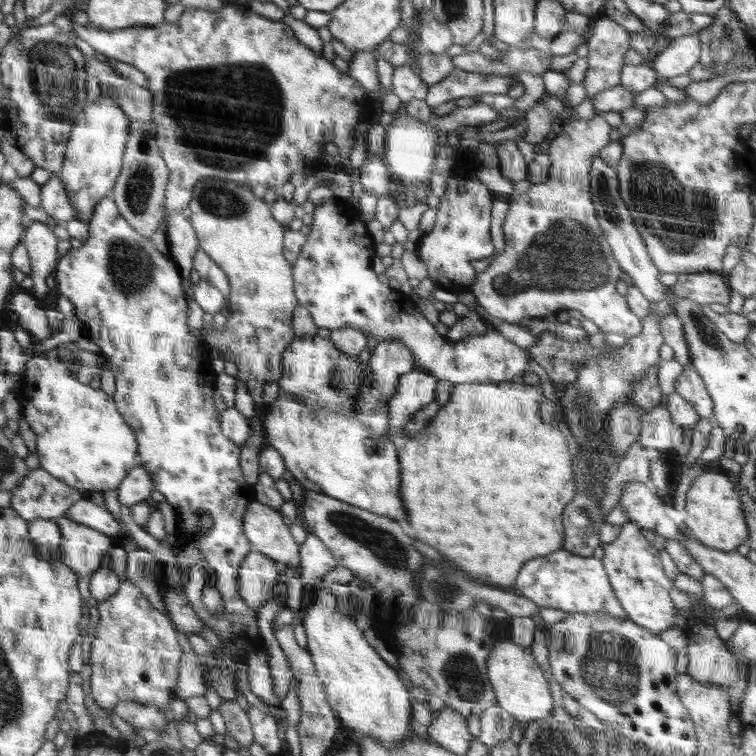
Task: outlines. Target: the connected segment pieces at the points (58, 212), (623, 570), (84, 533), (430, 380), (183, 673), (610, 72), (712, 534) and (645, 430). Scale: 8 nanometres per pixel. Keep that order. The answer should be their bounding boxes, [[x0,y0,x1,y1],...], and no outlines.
[[40,174,79,224],[603,522,678,635],[55,516,111,578],[386,370,438,438],[173,657,205,700],[560,17,631,125],[685,472,749,551],[637,404,674,454]]

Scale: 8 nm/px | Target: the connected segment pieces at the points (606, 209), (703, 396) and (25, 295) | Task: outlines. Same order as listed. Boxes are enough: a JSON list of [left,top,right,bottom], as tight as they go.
[[590,154,669,302],[674,367,713,419],[10,290,52,343]]

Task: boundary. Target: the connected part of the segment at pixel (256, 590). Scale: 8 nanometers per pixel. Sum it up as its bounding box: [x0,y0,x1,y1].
[238,551,280,608]

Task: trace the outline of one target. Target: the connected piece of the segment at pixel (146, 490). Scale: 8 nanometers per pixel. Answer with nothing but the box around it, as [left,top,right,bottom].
[118,464,152,507]

